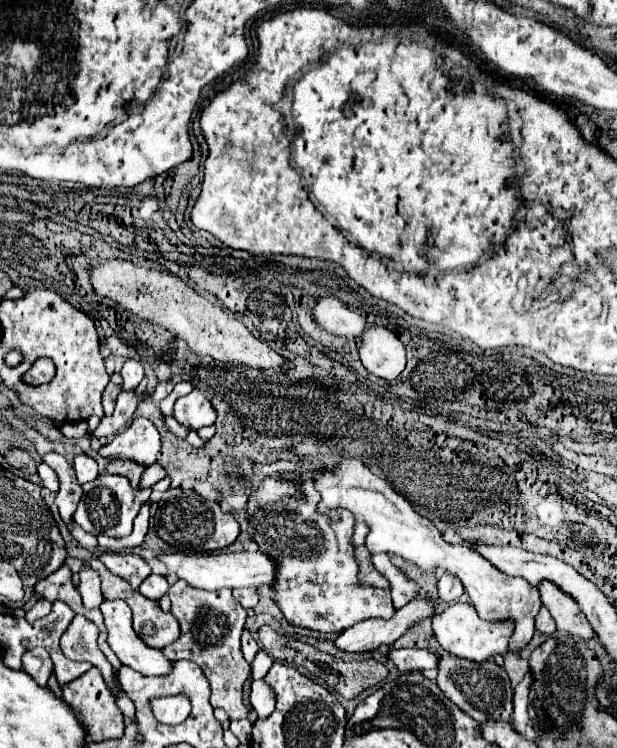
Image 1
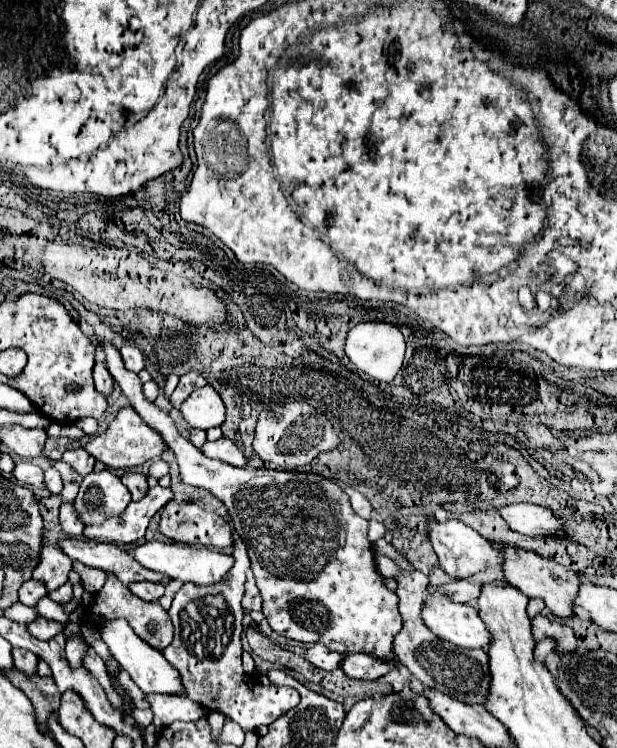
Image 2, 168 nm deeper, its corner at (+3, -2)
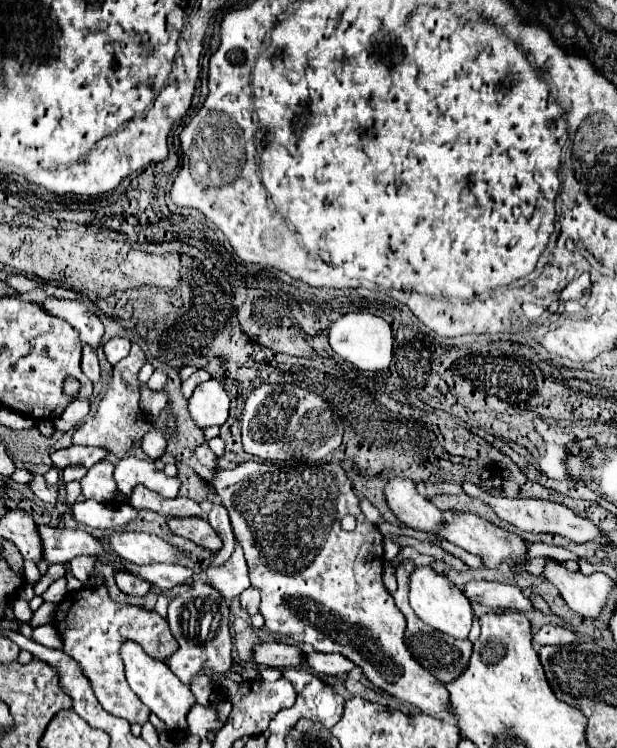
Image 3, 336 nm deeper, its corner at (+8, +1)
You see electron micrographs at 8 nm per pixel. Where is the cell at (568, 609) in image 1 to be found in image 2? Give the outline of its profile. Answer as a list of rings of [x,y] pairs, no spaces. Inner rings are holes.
[[[503,546],[503,548],[505,548],[505,562],[503,562],[505,580],[511,582],[513,586],[517,586],[527,596],[541,598],[555,618],[565,618],[565,620],[573,618],[575,594],[579,594],[579,584],[581,584],[579,578],[575,576],[575,572],[571,572],[569,568],[565,568],[553,560],[545,560],[533,552],[517,550],[511,546]]]

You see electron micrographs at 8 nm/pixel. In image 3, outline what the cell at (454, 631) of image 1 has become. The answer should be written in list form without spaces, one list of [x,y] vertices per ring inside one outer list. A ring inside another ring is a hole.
[[[416,565],[414,571],[410,573],[410,607],[414,609],[414,613],[430,627],[434,627],[440,633],[458,637],[458,639],[466,639],[472,627],[472,607],[470,601],[466,599],[466,595],[440,571],[436,571],[434,567],[424,567],[424,565]]]

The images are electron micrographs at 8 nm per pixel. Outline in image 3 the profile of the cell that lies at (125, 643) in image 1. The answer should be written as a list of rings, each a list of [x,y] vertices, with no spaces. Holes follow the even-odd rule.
[[[126,641],[122,645],[122,659],[124,659],[124,665],[126,665],[126,677],[128,677],[130,689],[138,695],[138,699],[152,713],[156,713],[172,731],[188,731],[186,711],[190,711],[190,705],[196,703],[190,687],[184,685],[176,675],[172,675],[172,671],[168,669],[166,663],[146,655],[144,649],[134,641]]]

